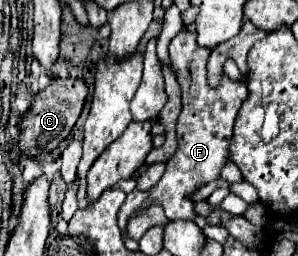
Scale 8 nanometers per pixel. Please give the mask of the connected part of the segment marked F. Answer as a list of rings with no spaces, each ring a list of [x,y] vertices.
[[[180,30],[172,42],[170,42],[170,60],[174,70],[178,72],[178,84],[182,88],[182,112],[176,122],[176,136],[178,136],[178,150],[176,154],[166,162],[164,176],[160,182],[148,190],[140,192],[134,190],[126,196],[120,212],[118,212],[118,226],[122,236],[128,236],[127,222],[130,212],[134,212],[146,198],[156,200],[168,220],[192,220],[194,218],[194,204],[192,200],[186,198],[186,194],[194,194],[196,186],[208,184],[218,180],[222,166],[226,164],[226,146],[230,144],[232,130],[234,130],[234,120],[238,116],[238,110],[246,98],[246,86],[242,80],[234,82],[226,76],[222,76],[222,82],[218,88],[210,88],[206,82],[206,60],[208,60],[210,50],[200,48],[196,44],[196,34],[192,30]]]

